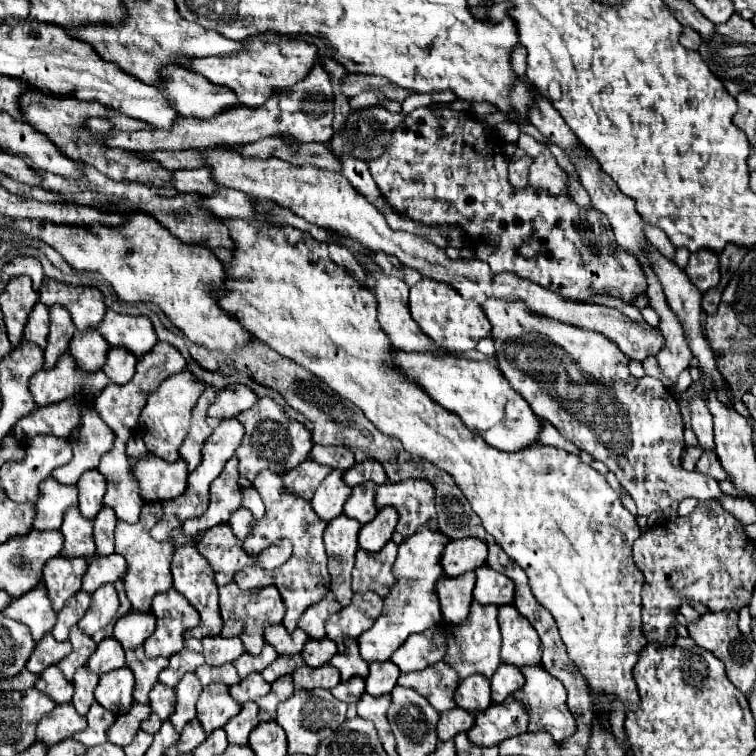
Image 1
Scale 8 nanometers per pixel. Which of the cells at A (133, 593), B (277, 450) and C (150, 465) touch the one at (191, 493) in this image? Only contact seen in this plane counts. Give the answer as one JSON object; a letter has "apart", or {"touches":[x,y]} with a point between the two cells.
{"A":{"touches":[155,524]},"B":{"touches":[243,435]},"C":{"touches":[181,493]}}

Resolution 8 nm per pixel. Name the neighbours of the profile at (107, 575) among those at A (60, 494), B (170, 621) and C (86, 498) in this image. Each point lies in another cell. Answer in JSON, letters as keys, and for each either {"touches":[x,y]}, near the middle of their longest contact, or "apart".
{"A":"apart","B":"apart","C":"apart"}

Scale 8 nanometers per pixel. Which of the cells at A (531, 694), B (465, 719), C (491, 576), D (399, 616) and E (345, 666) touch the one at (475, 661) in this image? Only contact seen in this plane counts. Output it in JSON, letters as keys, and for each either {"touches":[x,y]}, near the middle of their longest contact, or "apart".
{"A":"apart","B":"apart","C":{"touches":[485,604]},"D":"apart","E":"apart"}

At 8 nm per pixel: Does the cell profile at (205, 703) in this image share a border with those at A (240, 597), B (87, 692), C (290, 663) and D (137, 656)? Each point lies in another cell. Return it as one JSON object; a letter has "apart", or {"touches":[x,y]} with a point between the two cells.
{"A":"apart","B":"apart","C":"apart","D":"apart"}

